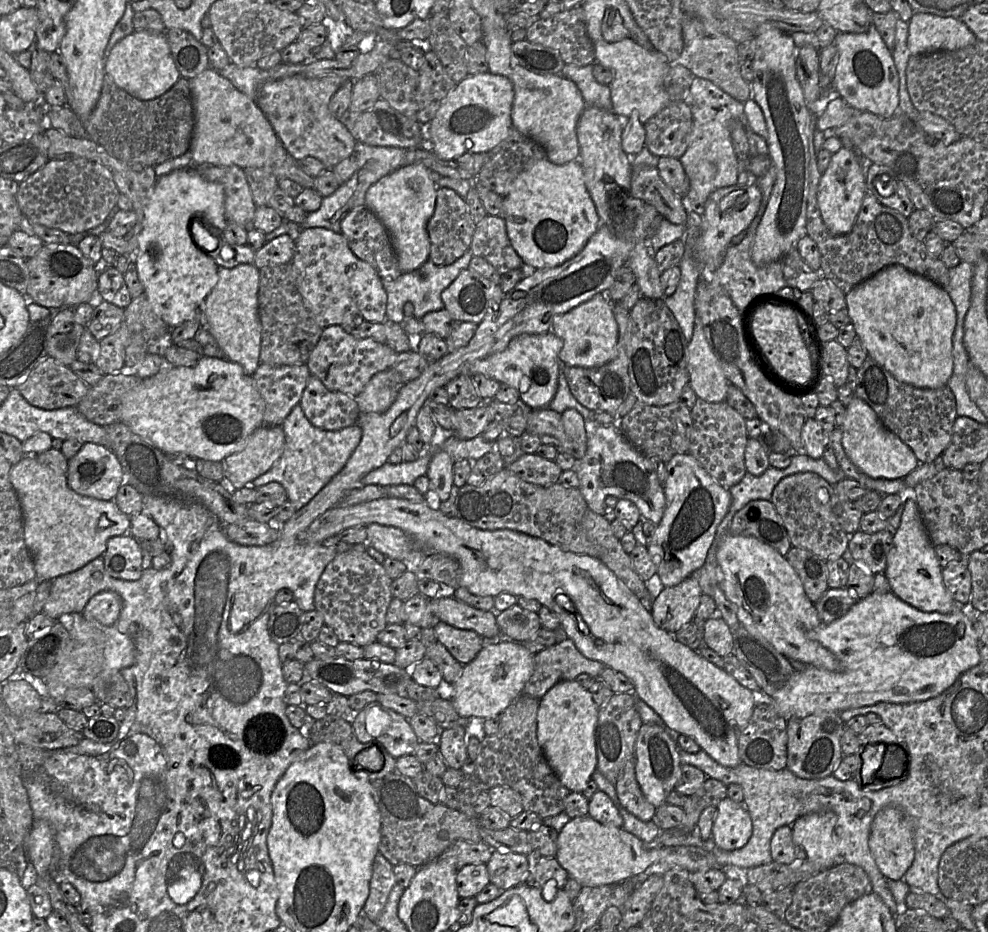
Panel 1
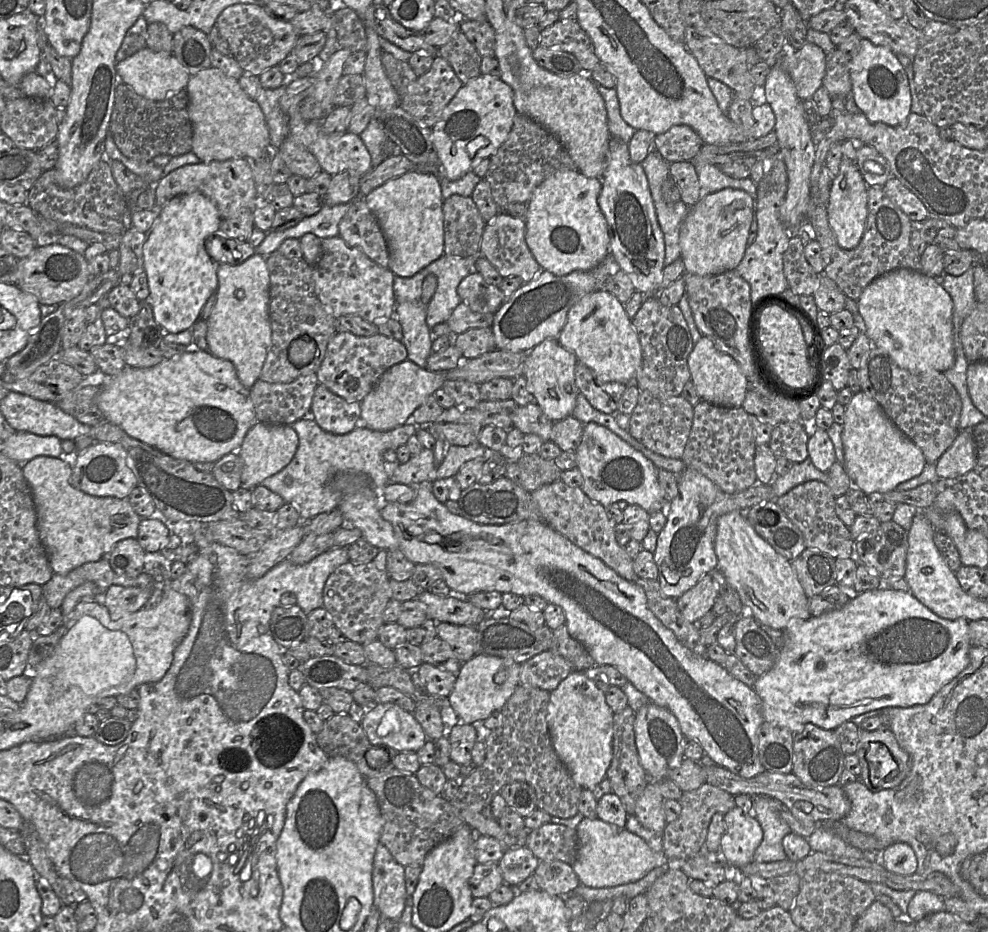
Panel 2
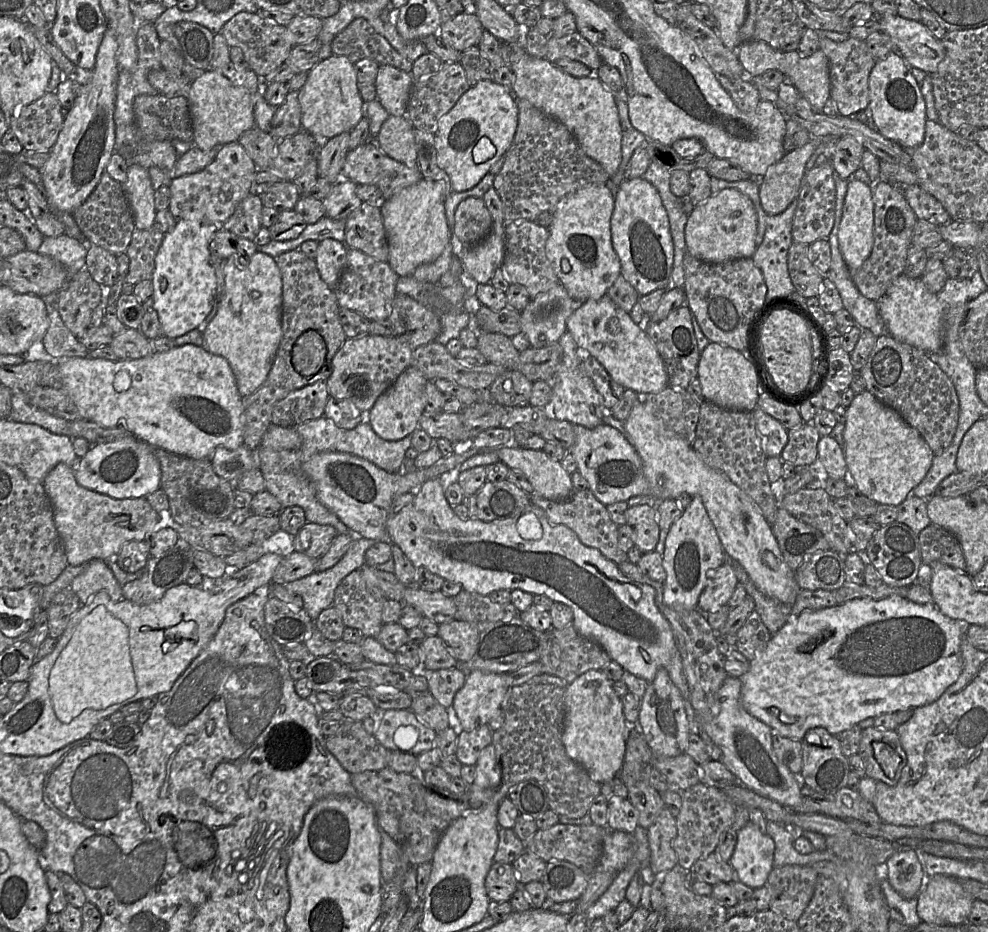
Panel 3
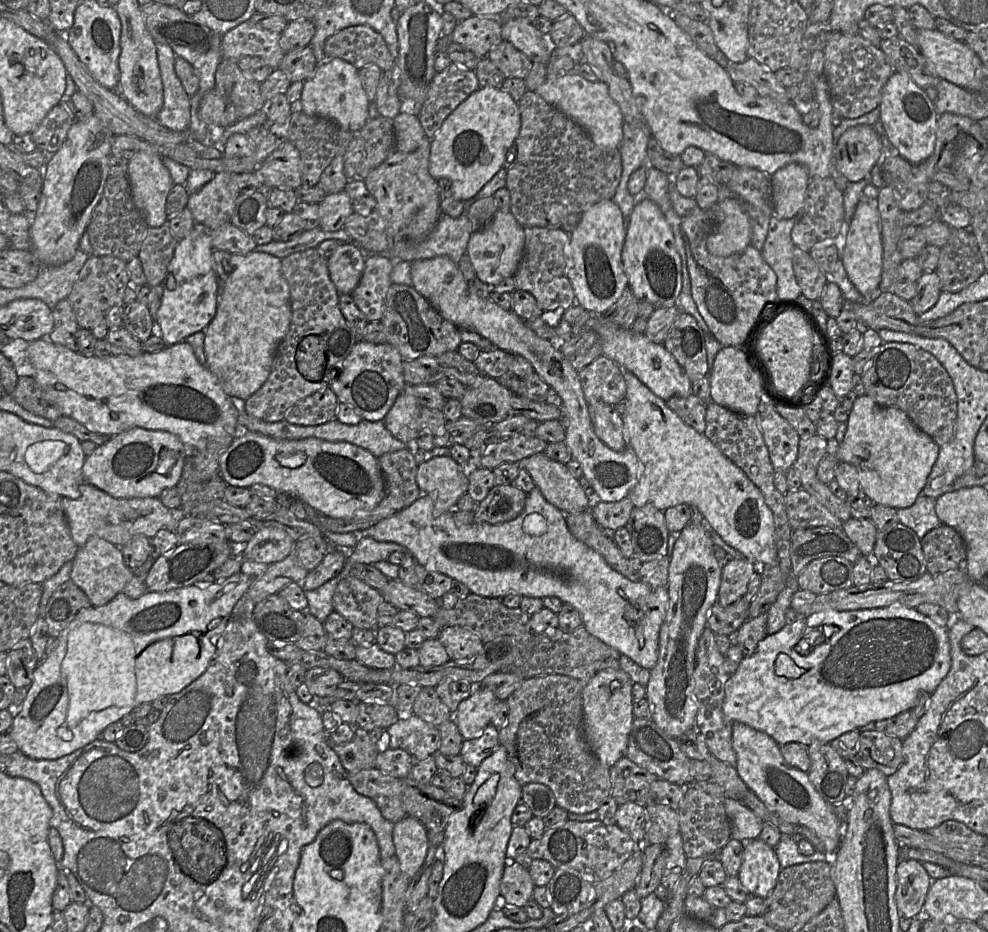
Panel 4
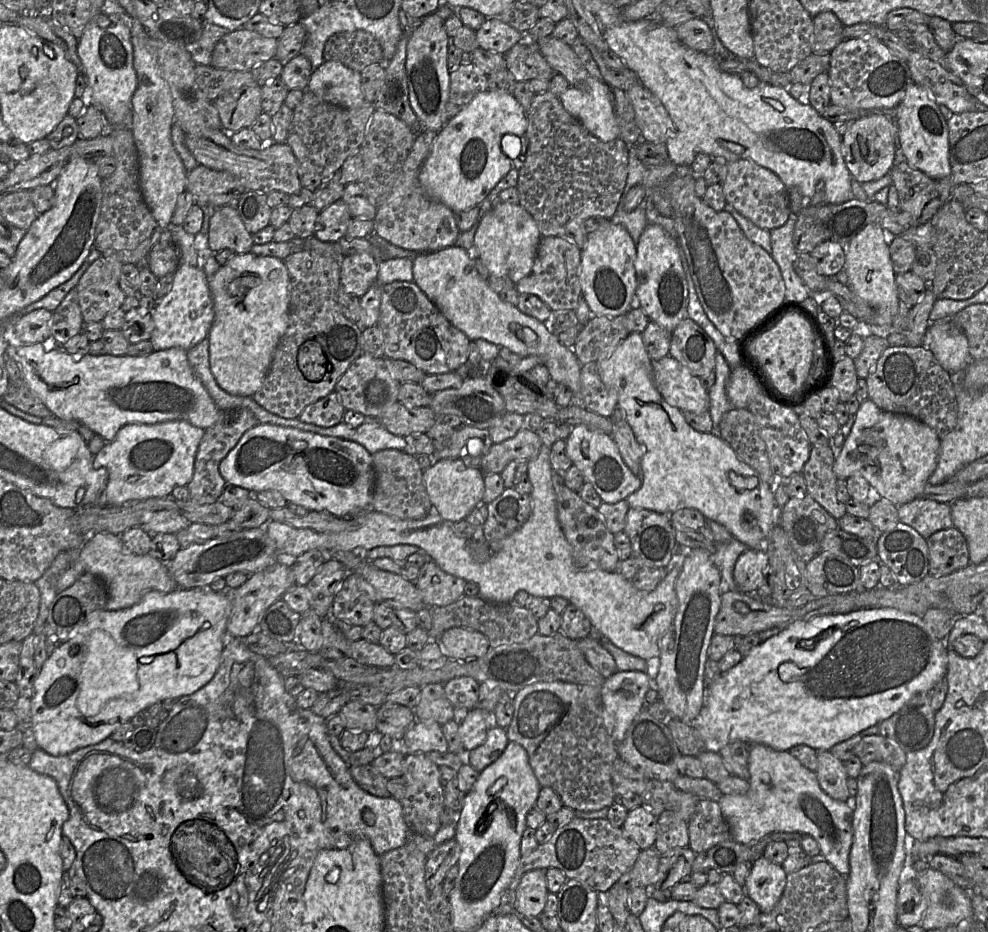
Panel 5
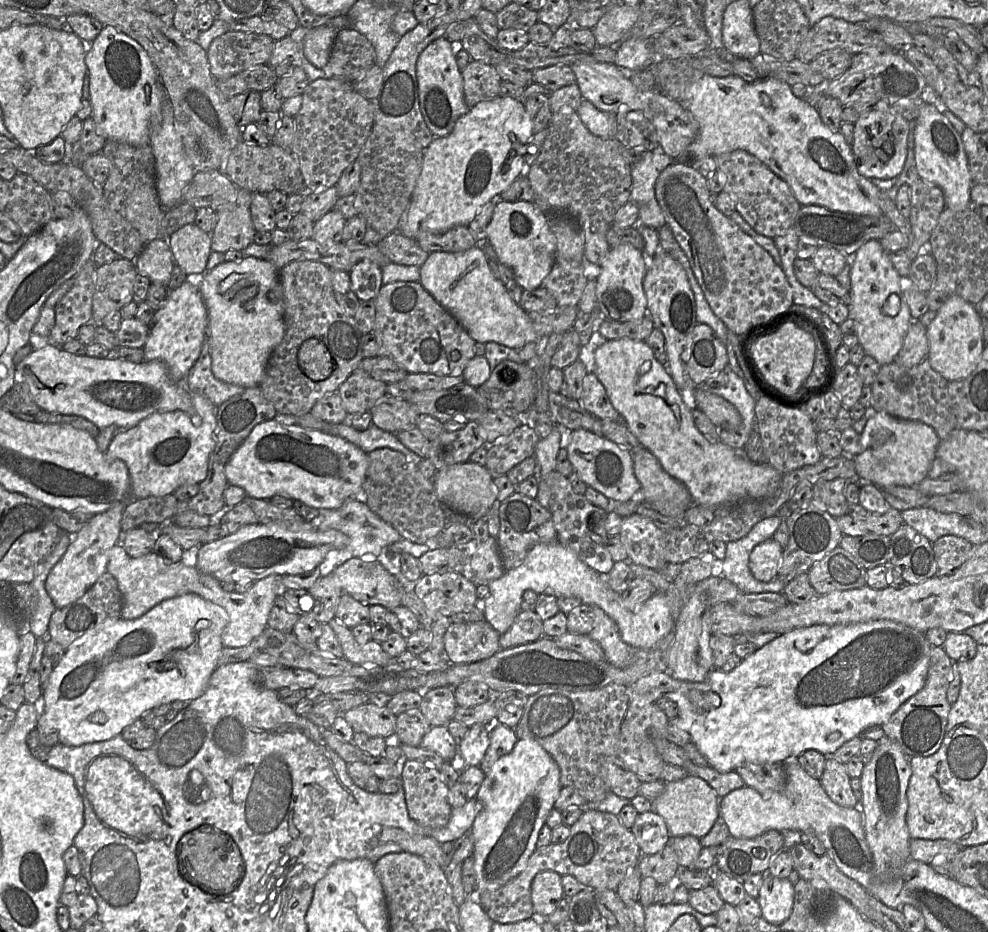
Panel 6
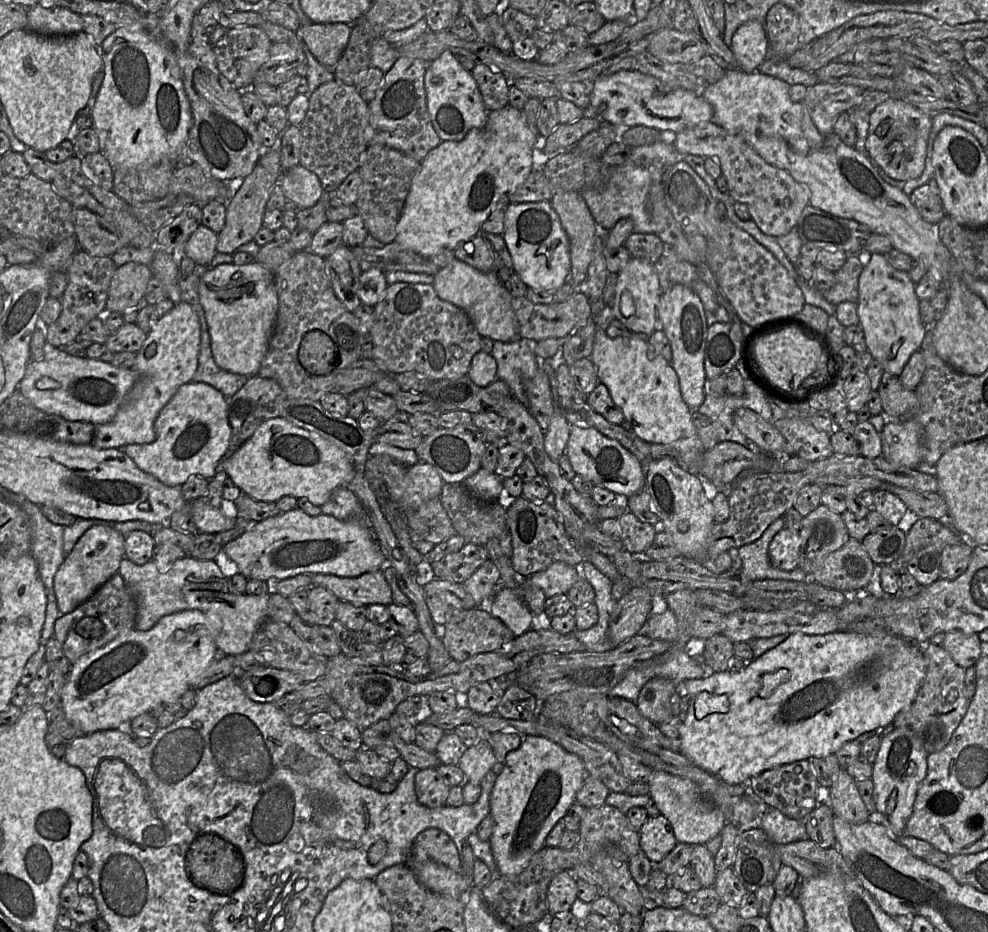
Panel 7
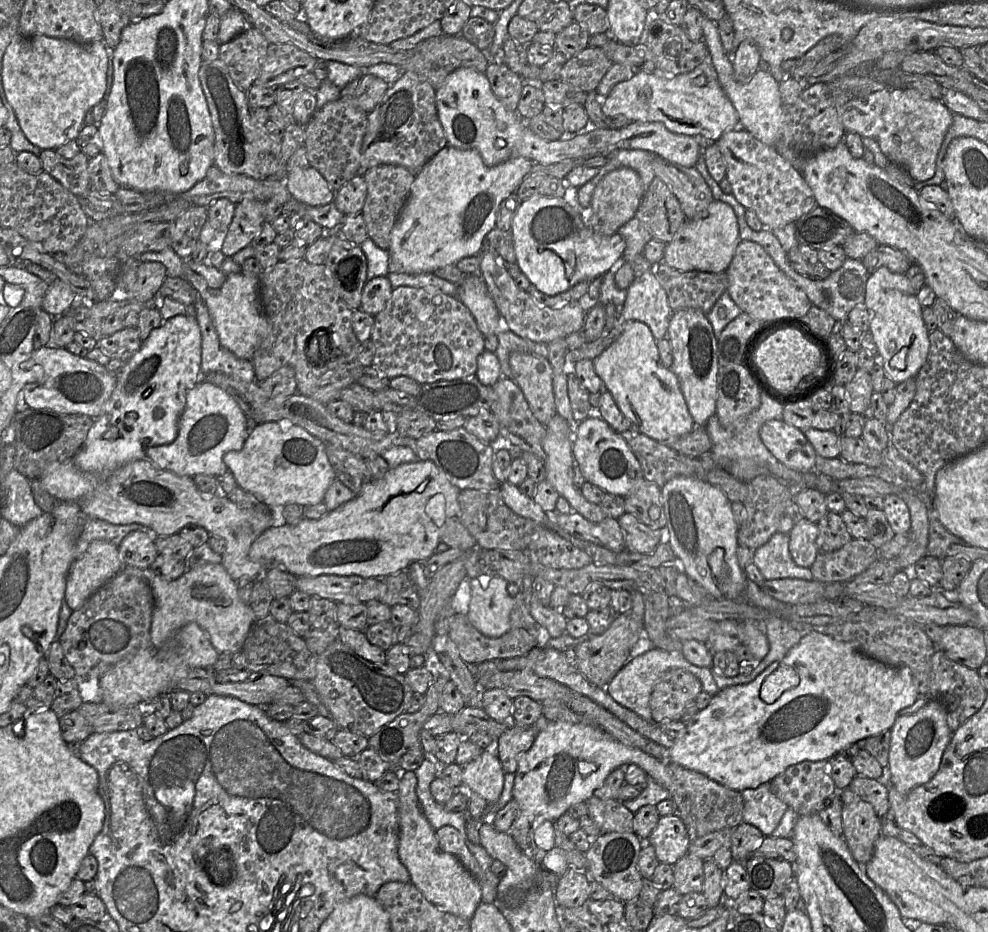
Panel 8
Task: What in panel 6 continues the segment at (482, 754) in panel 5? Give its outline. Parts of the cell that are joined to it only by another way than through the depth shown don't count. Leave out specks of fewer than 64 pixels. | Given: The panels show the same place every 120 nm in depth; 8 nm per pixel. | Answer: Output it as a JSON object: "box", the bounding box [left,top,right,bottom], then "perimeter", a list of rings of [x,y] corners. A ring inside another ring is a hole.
{"box":[479,723,518,774],"perimeter":[[[500,723],[489,726],[490,745],[479,767],[487,774],[493,764],[502,756],[510,753],[518,741],[518,735],[514,728]]]}

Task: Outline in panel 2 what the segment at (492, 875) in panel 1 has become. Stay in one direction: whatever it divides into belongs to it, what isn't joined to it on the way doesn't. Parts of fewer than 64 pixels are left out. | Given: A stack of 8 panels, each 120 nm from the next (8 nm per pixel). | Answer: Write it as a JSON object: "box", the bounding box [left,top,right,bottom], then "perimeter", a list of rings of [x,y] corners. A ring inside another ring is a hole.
{"box":[498,845,540,887],"perimeter":[[[524,845],[507,849],[498,862],[504,883],[517,887],[534,874],[540,860]]]}

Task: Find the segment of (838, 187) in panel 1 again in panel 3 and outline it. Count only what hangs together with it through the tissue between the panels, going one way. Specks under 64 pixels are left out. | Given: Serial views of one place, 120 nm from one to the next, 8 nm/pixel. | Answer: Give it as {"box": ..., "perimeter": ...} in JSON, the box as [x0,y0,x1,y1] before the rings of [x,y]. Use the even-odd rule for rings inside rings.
{"box":[838,179,874,269],"perimeter":[[[856,179],[849,180],[838,229],[839,250],[849,269],[859,268],[869,257],[874,242],[873,222],[874,203],[870,187]]]}

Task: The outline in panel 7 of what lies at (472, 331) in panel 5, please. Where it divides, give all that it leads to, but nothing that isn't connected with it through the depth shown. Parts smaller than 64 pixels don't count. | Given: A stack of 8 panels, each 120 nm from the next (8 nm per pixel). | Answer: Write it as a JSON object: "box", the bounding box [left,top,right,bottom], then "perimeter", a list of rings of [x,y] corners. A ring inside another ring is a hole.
{"box":[432,259,519,342],"perimeter":[[[454,259],[434,275],[432,284],[443,301],[462,309],[482,337],[493,341],[511,342],[519,337],[519,326],[511,305],[511,294],[495,272],[482,272]]]}

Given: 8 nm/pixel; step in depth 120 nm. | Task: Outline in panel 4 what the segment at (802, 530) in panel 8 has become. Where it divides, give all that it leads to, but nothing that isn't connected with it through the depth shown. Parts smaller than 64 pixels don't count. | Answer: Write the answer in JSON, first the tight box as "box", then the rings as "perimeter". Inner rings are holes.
{"box":[717,558,755,606],"perimeter":[[[747,558],[731,559],[723,568],[717,603],[729,606],[740,600],[747,592],[755,574],[755,563]]]}

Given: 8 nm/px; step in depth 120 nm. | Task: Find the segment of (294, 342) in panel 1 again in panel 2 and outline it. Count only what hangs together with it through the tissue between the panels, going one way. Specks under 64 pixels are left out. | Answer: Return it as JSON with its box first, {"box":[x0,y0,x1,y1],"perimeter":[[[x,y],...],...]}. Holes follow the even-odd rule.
{"box":[260,251,337,383],"perimeter":[[[274,251],[267,257],[270,275],[269,316],[272,343],[263,365],[260,379],[269,383],[290,383],[302,375],[316,373],[327,350],[330,339],[337,330],[337,319],[321,302],[315,287],[313,266],[302,259],[289,259]],[[301,336],[311,337],[317,345],[312,362],[297,367],[289,360],[290,344]]]}

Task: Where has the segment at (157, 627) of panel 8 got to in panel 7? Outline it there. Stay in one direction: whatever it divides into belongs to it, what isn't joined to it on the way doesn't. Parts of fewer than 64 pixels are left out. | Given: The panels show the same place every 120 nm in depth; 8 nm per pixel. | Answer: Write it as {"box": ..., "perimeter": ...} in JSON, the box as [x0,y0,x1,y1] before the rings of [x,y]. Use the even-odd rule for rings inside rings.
{"box":[118,555,270,656],"perimeter":[[[190,555],[176,560],[166,572],[159,570],[153,560],[137,565],[127,557],[120,563],[118,573],[124,579],[137,604],[135,628],[148,631],[164,616],[183,610],[202,611],[215,624],[219,655],[235,656],[246,652],[260,624],[268,618],[270,593],[246,595],[237,593],[215,560],[199,560]]]}

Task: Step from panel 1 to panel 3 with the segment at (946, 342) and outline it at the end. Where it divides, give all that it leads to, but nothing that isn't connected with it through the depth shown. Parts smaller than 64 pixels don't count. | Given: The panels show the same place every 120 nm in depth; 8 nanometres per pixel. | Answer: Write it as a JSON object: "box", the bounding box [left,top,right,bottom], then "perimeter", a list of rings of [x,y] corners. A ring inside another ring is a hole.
{"box":[876,274,944,353],"perimeter":[[[901,274],[876,302],[889,335],[925,353],[941,351],[944,344],[944,306],[938,295],[927,289],[921,278]]]}

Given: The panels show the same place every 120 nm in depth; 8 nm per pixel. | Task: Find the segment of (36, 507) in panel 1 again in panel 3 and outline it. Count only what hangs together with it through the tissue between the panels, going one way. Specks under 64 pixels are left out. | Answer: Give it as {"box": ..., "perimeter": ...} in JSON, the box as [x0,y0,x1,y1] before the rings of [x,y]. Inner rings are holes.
{"box":[42,464,159,566],"perimeter":[[[57,464],[44,478],[42,485],[51,502],[54,522],[62,540],[69,566],[79,566],[91,560],[114,559],[123,545],[130,541],[144,541],[154,531],[159,521],[159,514],[145,498],[116,499],[80,486],[73,469],[64,464]]]}

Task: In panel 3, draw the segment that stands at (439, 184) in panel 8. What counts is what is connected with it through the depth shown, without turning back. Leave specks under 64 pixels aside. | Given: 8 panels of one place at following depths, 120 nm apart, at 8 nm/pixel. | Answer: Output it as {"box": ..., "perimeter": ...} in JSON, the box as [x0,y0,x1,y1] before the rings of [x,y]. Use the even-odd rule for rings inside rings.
{"box":[434,80,518,192],"perimeter":[[[492,80],[471,86],[439,121],[434,135],[437,165],[449,176],[452,190],[464,192],[476,186],[509,150],[518,126],[515,96]]]}

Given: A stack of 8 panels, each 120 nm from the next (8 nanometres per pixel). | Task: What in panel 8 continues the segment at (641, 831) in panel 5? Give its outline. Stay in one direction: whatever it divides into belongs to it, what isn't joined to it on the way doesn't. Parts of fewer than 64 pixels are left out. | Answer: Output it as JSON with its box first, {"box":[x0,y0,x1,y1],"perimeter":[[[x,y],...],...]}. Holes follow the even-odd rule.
{"box":[643,814,691,865],"perimeter":[[[674,814],[660,816],[648,839],[643,841],[654,847],[660,863],[674,865],[687,855],[691,839],[681,817]]]}

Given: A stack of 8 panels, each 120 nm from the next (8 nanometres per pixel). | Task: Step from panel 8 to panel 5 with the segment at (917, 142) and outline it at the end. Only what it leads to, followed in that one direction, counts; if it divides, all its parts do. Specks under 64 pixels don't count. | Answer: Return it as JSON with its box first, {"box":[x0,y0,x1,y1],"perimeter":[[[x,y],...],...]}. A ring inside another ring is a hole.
{"box":[840,114,895,183],"perimeter":[[[875,114],[855,120],[841,137],[840,150],[852,179],[864,183],[882,178],[894,165],[895,143],[891,120]]]}

